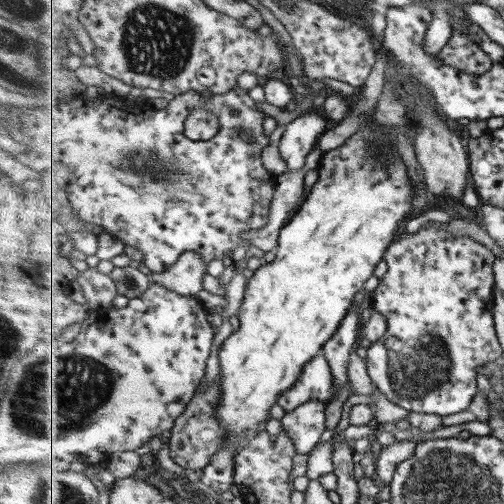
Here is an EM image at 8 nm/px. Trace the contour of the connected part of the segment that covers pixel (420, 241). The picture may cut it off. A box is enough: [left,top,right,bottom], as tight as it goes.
[366,226,503,416]

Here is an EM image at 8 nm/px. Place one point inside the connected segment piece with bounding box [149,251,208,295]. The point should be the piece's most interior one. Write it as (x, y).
(185, 276)

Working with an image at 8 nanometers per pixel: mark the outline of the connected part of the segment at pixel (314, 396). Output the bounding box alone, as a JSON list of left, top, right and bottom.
[278,354,335,412]

